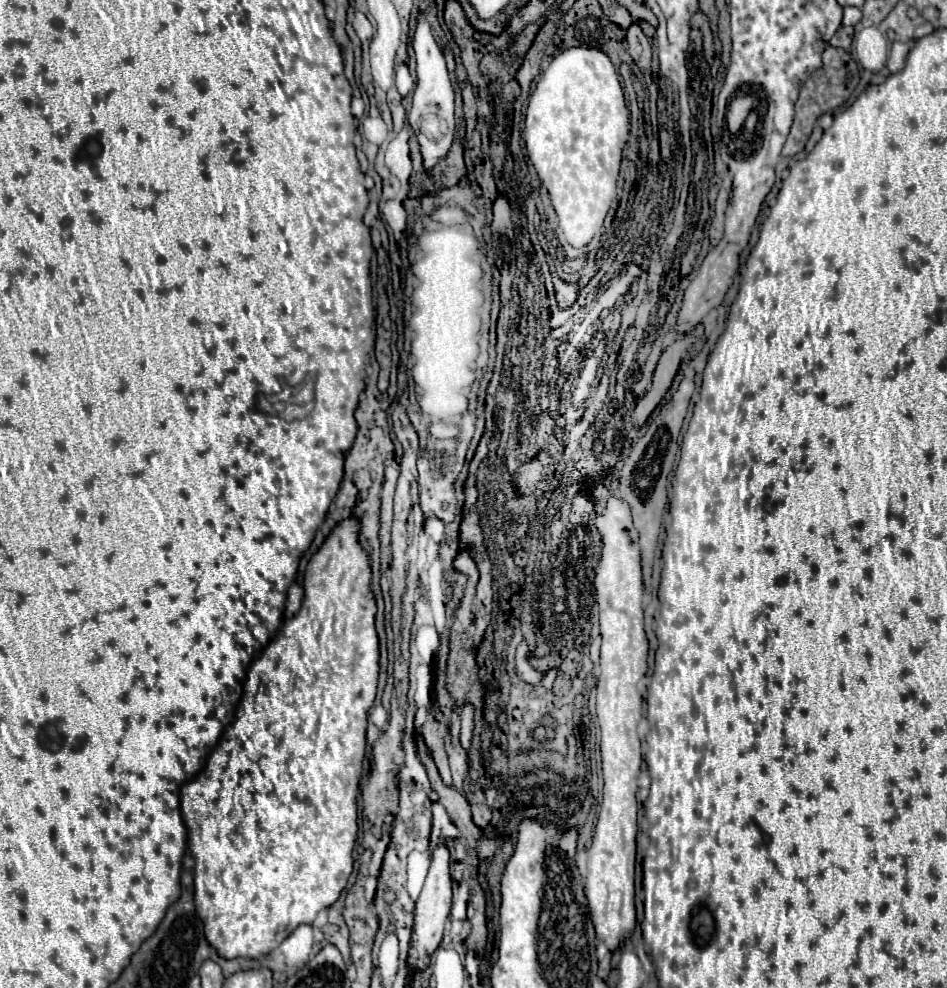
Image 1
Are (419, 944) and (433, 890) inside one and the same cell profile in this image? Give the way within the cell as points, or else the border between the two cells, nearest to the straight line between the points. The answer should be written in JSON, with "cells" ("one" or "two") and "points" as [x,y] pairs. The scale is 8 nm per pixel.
{"cells":"one","points":[[428,917]]}

